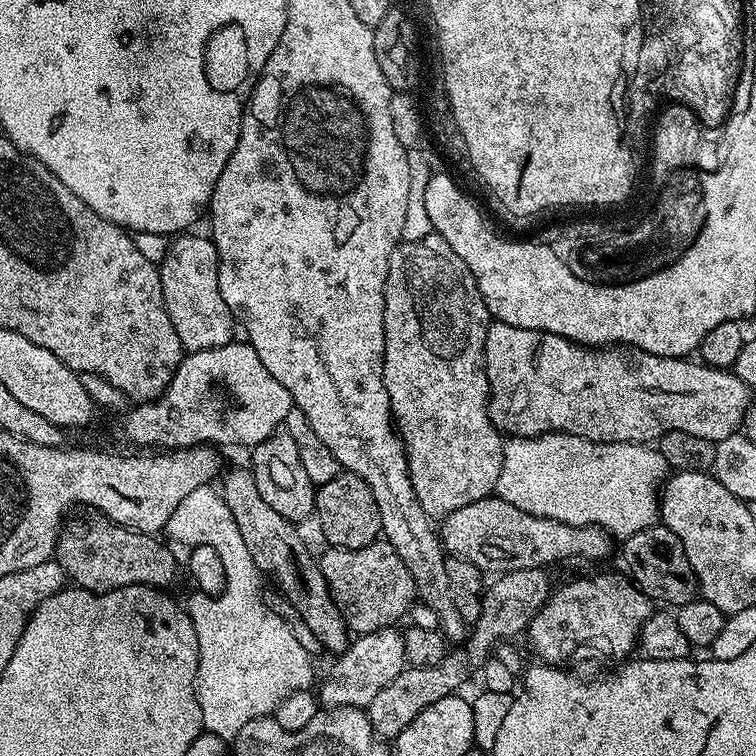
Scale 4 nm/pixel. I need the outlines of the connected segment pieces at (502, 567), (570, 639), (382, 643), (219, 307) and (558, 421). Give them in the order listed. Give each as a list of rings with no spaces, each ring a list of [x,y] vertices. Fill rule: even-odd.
[[[494,494],[454,510],[441,521],[438,531],[447,555],[472,563],[486,574],[547,569],[559,560],[604,560],[614,544],[605,528],[571,528],[557,520],[538,518]]]
[[[604,572],[593,580],[572,580],[560,589],[557,587],[554,595],[541,606],[526,629],[528,644],[536,655],[535,659],[545,664],[564,666],[567,665],[567,660],[574,659],[583,648],[589,648],[594,655],[601,656],[604,660],[627,661],[637,647],[642,626],[652,617],[654,602],[631,579],[621,576],[616,572]]]
[[[397,627],[378,629],[355,637],[342,652],[318,691],[319,703],[329,708],[366,708],[378,691],[403,672],[406,661],[403,633]]]
[[[177,235],[158,265],[166,314],[170,314],[170,322],[174,322],[174,331],[178,334],[185,353],[214,350],[233,343],[232,311],[222,299],[218,286],[222,263],[220,255],[216,253],[215,244],[207,235],[192,235]]]
[[[501,320],[489,323],[484,369],[488,379],[488,413],[496,429],[509,437],[565,432],[599,444],[652,444],[667,432],[682,430],[719,442],[741,431],[744,415],[754,403],[753,389],[732,370],[710,368],[692,358],[650,354],[641,348],[573,344],[558,334],[526,330]]]

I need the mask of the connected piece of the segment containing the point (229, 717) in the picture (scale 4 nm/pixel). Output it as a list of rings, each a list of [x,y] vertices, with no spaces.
[[[215,487],[190,490],[186,498],[182,498],[178,510],[170,514],[170,522],[166,529],[169,541],[177,540],[180,544],[188,544],[189,549],[198,546],[211,546],[214,554],[222,558],[224,567],[224,590],[218,596],[195,594],[186,603],[188,617],[194,622],[194,634],[198,634],[198,670],[196,671],[196,701],[200,707],[200,722],[203,731],[214,734],[229,742],[236,739],[238,730],[246,726],[246,722],[268,718],[275,713],[279,704],[294,695],[311,689],[313,657],[294,638],[290,626],[282,622],[266,606],[264,601],[265,589],[260,586],[262,574],[258,566],[254,566],[254,558],[250,554],[242,533],[238,530],[238,522],[234,522],[234,514],[230,514],[230,506],[226,506],[223,495],[215,492]]]

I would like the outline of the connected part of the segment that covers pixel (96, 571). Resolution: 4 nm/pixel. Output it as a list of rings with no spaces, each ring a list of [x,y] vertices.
[[[72,520],[61,527],[54,559],[64,568],[65,577],[87,592],[109,592],[126,586],[171,589],[176,580],[176,556],[163,539],[146,532],[124,528],[112,520]]]

